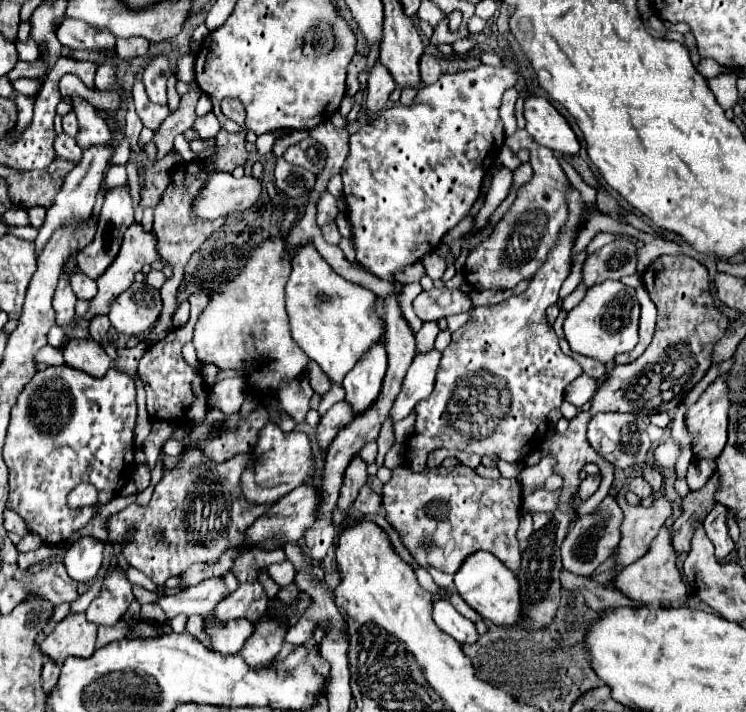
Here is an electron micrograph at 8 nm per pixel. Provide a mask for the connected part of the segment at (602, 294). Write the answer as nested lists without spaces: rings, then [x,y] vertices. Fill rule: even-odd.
[[[605,280],[589,288],[585,298],[567,314],[563,322],[565,340],[575,354],[595,358],[599,362],[613,362],[613,358],[621,352],[631,352],[637,344],[637,326],[639,326],[639,304],[635,298],[635,290],[621,284],[619,280]]]

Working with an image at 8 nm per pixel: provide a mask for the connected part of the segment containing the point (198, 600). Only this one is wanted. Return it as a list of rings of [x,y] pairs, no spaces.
[[[211,578],[211,580],[205,580],[205,582],[181,592],[181,594],[161,596],[157,600],[157,604],[165,610],[165,614],[169,618],[173,618],[177,614],[207,616],[225,596],[229,596],[225,580],[223,578]]]

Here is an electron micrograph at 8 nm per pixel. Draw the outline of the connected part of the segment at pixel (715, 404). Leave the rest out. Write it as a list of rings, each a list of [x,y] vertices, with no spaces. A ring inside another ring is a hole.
[[[727,374],[717,378],[687,410],[685,424],[693,436],[695,458],[717,460],[727,442]]]

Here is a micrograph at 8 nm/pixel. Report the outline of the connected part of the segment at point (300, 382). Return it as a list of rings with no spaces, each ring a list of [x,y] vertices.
[[[299,376],[293,382],[287,382],[281,386],[281,406],[285,412],[295,420],[295,424],[301,424],[309,412],[309,400],[313,396],[313,390],[309,386],[307,376]]]

